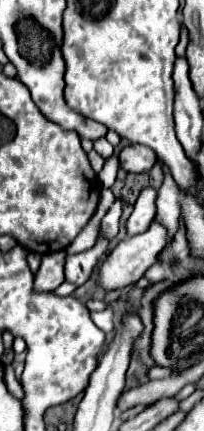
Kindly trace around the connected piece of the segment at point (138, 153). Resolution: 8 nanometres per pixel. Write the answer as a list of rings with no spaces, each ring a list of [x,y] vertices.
[[[131,144],[125,146],[121,152],[121,168],[125,172],[133,172],[133,174],[141,174],[147,172],[155,166],[157,156],[151,148],[141,146],[141,144]]]

